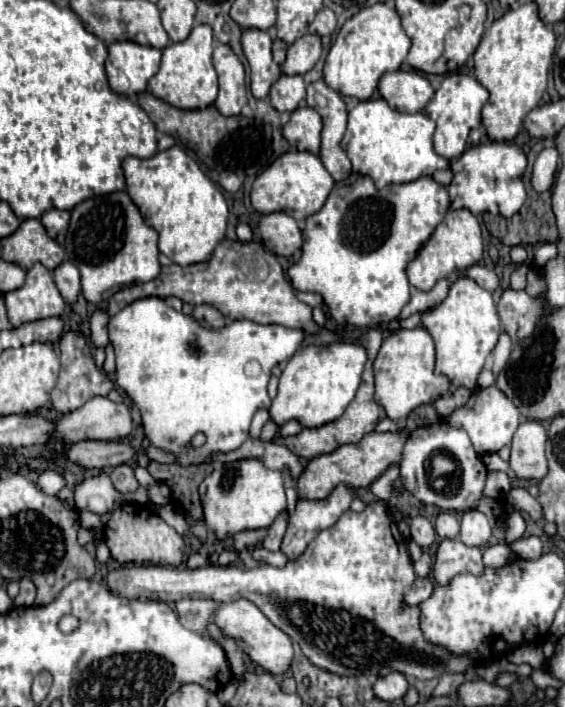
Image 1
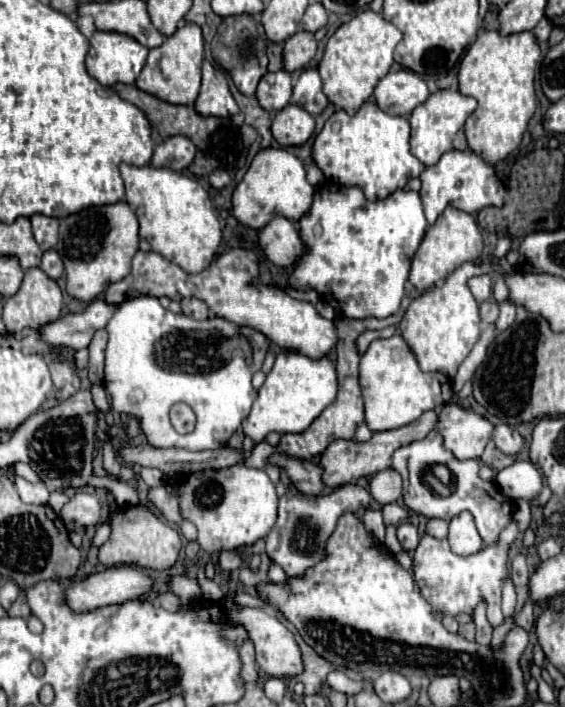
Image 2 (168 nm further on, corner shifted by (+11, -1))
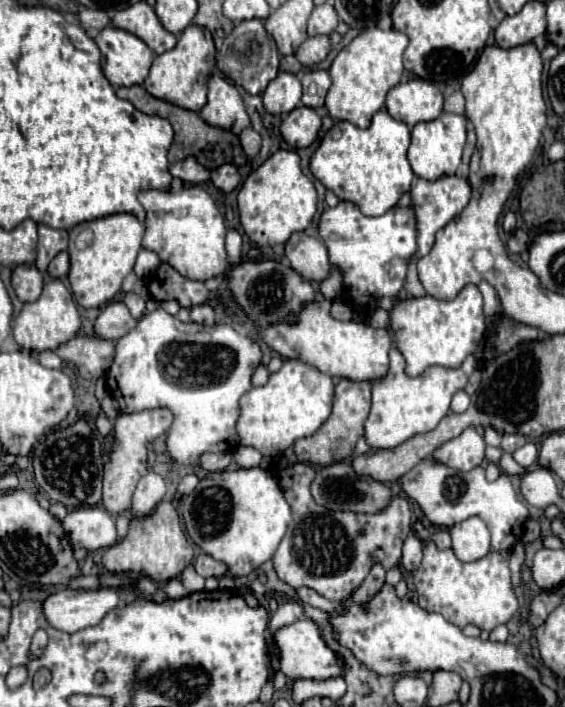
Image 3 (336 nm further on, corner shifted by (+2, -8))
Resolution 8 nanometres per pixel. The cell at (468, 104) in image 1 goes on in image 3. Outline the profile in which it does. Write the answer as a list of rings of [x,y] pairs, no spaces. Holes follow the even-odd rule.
[[[442,112],[436,120],[420,122],[412,128],[412,144],[408,150],[408,160],[418,178],[436,180],[442,174],[456,172],[456,168],[460,166],[462,148],[466,142],[466,122],[468,122],[468,118],[464,114]]]

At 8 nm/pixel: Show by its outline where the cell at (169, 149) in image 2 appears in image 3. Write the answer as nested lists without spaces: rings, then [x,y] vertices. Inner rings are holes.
[[[188,156],[182,162],[170,164],[170,174],[174,178],[180,178],[182,182],[188,182],[188,184],[200,184],[210,178],[210,172],[204,166],[200,166],[194,156]]]

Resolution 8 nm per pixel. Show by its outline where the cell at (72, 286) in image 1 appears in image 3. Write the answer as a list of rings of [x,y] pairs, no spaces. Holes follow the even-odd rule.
[[[68,252],[58,254],[58,256],[56,256],[56,258],[50,262],[50,266],[48,266],[48,274],[50,274],[52,278],[64,278],[64,276],[68,274],[68,270],[70,270]]]

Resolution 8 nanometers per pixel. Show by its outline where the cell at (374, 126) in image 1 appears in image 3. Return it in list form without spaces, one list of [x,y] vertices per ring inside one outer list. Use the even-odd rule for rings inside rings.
[[[382,108],[366,130],[350,122],[336,122],[310,158],[310,170],[340,200],[350,200],[360,206],[362,214],[376,218],[394,208],[400,196],[412,188],[416,174],[408,162],[408,146],[410,128]]]

